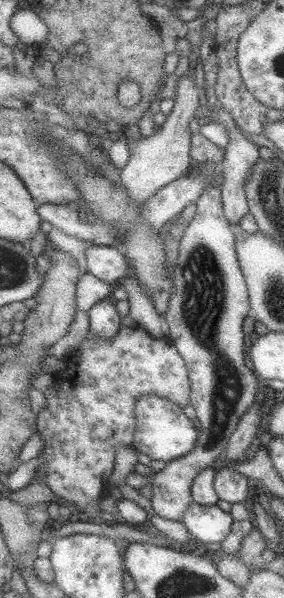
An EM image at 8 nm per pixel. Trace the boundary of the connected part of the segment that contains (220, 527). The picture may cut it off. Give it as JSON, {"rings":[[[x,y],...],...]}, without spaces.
{"rings":[[[193,501],[181,521],[201,547],[213,549],[229,534],[233,519],[216,504],[202,505]]]}

